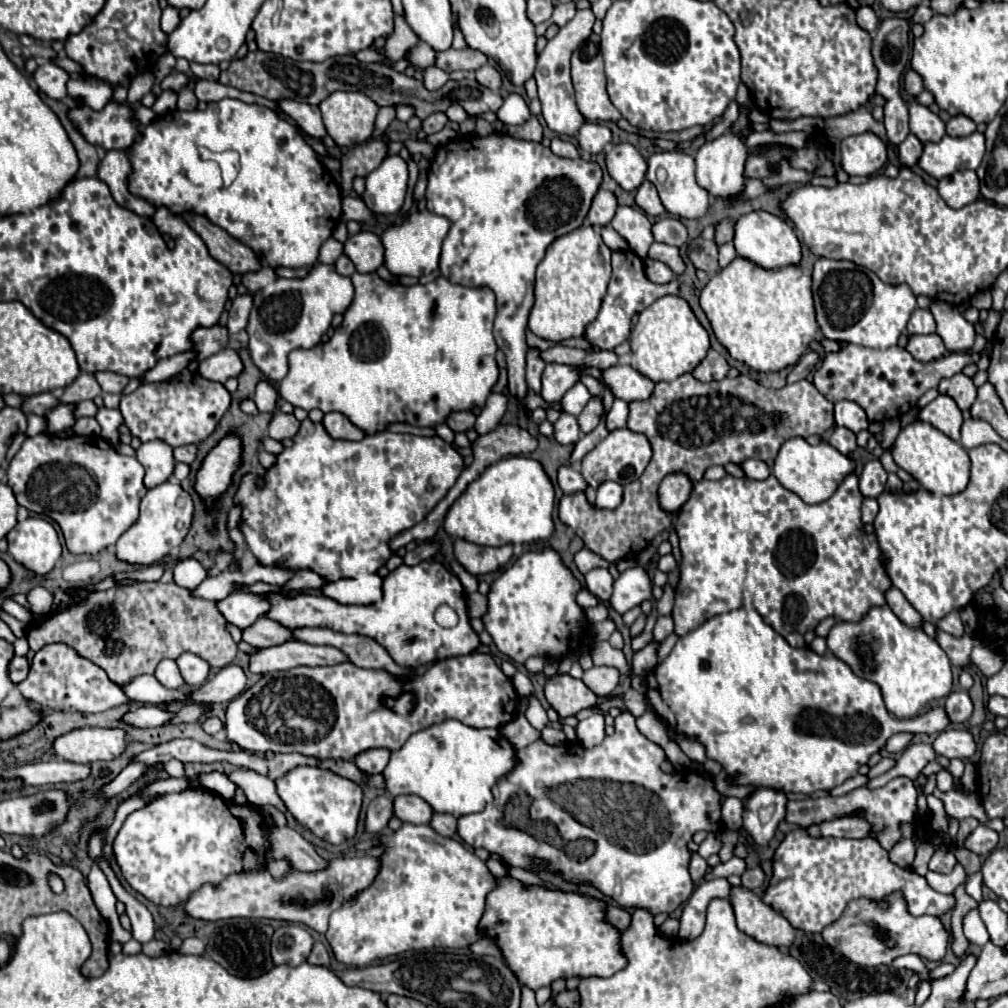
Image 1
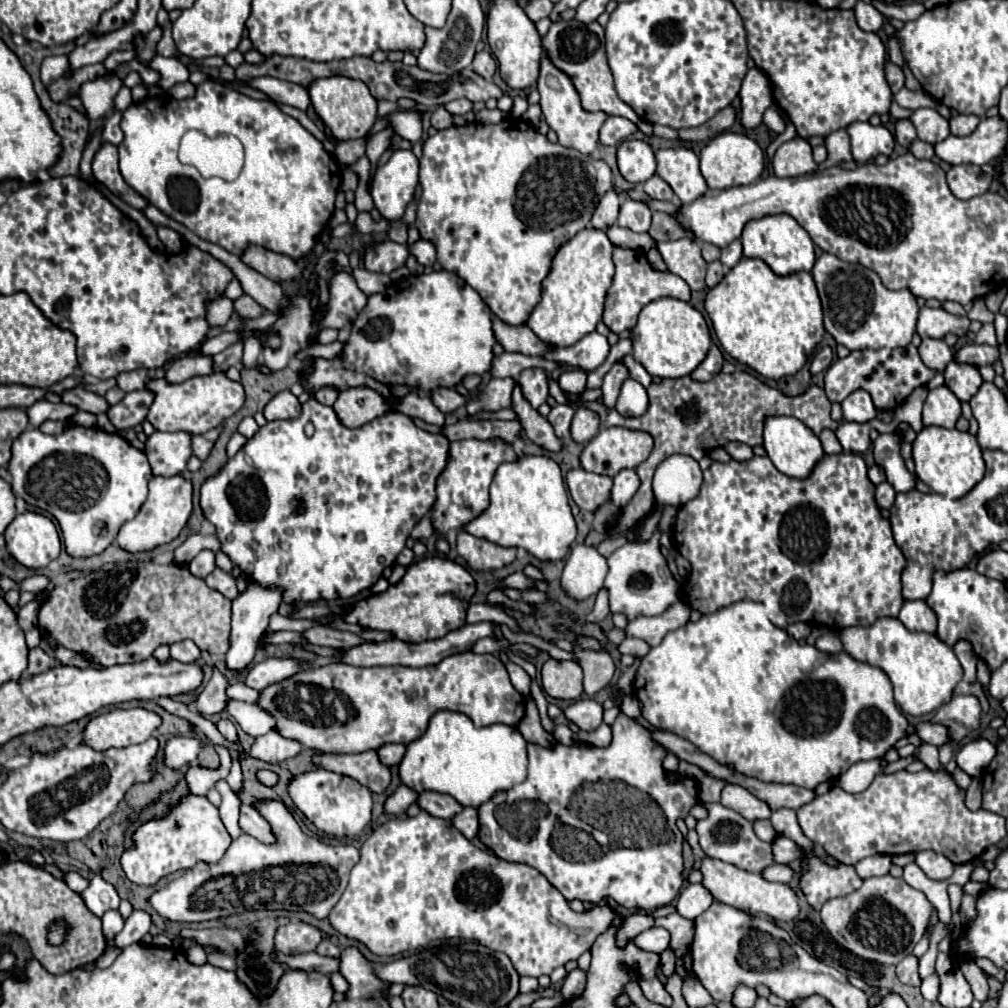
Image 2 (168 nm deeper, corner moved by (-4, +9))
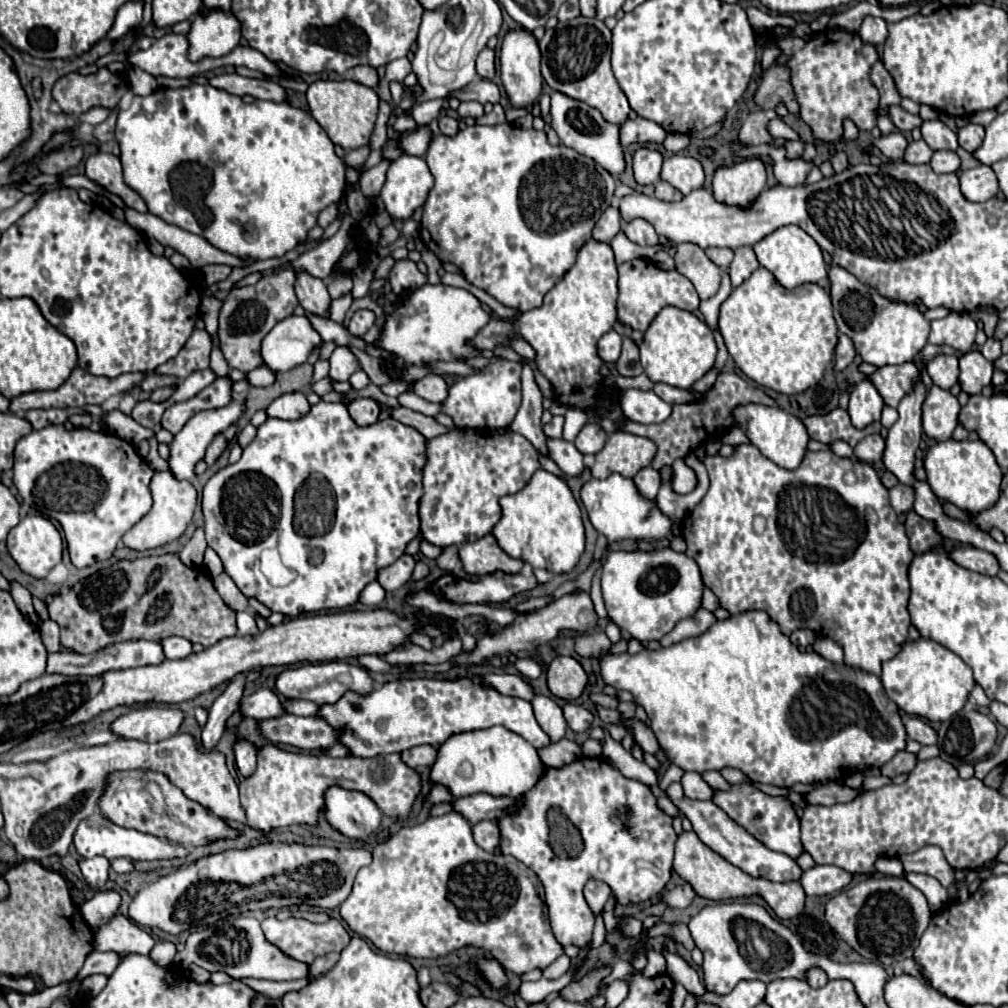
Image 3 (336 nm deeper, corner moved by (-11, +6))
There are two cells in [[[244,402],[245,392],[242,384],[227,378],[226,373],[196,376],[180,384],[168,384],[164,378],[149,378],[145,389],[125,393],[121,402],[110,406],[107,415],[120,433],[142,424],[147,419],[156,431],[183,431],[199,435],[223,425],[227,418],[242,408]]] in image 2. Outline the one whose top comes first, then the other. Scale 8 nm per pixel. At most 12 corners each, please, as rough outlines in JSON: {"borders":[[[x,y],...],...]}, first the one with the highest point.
{"borders":[[[226,373],[149,378],[156,431],[205,434],[245,402]],[[154,392],[125,393],[108,418],[120,433],[147,419]]]}

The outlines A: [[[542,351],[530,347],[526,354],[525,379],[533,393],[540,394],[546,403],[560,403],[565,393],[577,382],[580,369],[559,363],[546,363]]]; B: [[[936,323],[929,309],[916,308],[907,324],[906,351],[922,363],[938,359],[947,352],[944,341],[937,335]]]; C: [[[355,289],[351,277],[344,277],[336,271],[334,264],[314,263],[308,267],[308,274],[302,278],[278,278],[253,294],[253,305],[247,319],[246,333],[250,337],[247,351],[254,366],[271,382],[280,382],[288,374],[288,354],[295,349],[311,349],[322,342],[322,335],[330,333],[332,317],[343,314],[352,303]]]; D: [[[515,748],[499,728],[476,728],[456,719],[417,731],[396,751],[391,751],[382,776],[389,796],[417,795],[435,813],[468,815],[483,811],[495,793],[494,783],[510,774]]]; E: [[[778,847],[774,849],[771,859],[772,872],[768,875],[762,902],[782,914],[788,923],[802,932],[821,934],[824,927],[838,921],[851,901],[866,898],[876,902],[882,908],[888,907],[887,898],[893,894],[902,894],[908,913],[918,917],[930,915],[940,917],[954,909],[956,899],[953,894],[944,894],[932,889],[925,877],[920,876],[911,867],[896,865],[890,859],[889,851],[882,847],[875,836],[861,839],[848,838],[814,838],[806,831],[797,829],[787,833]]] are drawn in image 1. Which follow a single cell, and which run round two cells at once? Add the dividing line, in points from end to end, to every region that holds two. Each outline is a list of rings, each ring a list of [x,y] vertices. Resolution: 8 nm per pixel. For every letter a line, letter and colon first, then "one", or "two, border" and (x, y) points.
A: two, border (547, 364), (540, 376), (539, 393)
B: two, border (934, 332), (928, 334), (906, 334)
C: one
D: one
E: one

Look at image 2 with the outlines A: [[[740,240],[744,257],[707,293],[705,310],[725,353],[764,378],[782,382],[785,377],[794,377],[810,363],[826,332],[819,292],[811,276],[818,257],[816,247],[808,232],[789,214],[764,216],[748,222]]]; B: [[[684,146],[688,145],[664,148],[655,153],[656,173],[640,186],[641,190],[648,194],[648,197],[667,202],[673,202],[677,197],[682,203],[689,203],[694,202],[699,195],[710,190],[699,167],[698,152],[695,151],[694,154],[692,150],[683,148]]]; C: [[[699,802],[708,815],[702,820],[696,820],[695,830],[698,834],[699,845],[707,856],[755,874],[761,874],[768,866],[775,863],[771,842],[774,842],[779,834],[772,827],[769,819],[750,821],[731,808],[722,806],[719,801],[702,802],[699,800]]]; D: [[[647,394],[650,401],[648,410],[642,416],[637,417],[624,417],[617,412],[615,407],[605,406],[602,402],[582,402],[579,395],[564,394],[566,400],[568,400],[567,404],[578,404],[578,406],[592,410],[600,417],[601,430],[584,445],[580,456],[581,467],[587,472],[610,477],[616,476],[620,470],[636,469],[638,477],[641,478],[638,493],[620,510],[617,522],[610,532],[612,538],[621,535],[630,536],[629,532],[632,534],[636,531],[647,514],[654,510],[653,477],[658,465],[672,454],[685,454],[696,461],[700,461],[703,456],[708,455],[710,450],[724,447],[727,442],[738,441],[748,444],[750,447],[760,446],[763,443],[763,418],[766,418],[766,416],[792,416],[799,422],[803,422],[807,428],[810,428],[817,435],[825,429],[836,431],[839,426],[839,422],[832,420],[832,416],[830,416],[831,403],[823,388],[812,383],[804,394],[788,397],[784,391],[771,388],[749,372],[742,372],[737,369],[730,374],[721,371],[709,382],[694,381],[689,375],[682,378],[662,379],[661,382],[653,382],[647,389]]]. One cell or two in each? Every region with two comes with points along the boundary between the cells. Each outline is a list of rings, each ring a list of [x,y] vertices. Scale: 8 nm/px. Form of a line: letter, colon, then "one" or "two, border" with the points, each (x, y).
A: two, border (744, 257), (758, 257), (779, 275), (787, 275), (802, 270), (810, 273)
B: two, border (655, 173), (669, 186), (675, 196)
C: two, border (753, 821), (752, 829), (754, 832), (763, 841), (770, 843)
D: two, border (601, 427), (627, 427), (629, 429), (645, 431), (651, 437), (651, 451), (634, 468)

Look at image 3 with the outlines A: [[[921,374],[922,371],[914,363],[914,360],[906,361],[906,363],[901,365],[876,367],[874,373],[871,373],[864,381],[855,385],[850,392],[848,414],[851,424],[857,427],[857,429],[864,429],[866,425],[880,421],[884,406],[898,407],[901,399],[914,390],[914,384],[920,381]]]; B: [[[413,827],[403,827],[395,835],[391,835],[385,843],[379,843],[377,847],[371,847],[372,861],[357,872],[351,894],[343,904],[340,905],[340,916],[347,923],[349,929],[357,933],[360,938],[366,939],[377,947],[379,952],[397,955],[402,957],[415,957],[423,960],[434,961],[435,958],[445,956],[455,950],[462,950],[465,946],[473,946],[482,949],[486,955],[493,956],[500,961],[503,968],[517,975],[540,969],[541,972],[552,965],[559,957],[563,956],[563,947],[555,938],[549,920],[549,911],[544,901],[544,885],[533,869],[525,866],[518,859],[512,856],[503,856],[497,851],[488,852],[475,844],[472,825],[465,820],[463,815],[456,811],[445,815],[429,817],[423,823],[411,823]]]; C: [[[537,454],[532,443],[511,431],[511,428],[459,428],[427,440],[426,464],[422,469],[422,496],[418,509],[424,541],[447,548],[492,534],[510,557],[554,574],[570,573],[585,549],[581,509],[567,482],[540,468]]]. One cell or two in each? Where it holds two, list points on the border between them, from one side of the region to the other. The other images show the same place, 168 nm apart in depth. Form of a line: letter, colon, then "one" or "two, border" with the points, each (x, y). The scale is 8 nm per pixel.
A: two, border (866, 379), (872, 383), (886, 405)
B: one
C: two, border (539, 467), (521, 488), (498, 499), (500, 516), (490, 530), (491, 533)

